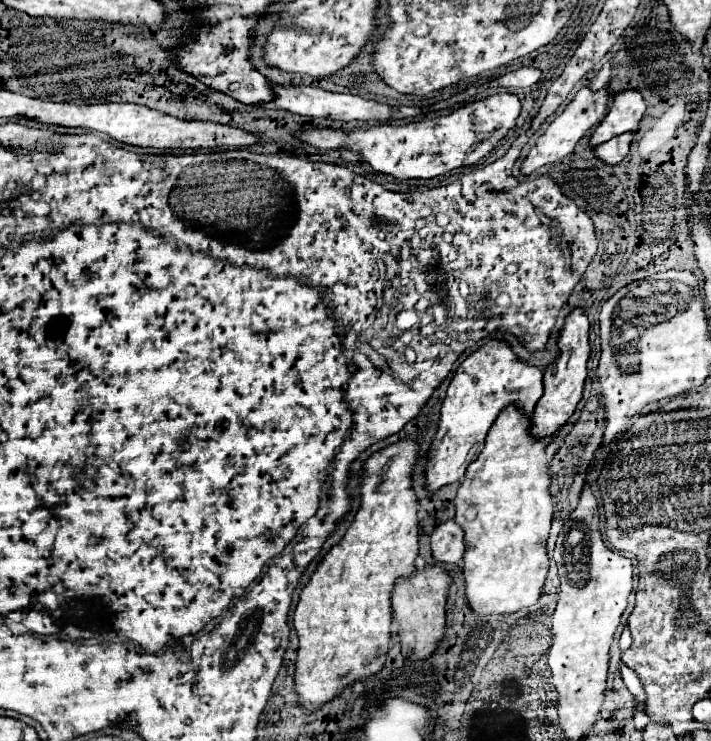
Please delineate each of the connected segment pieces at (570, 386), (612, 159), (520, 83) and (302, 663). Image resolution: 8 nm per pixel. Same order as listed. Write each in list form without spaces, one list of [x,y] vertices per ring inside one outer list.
[[[582,307],[572,309],[566,319],[564,327],[558,337],[558,359],[552,367],[552,363],[544,371],[544,395],[536,403],[534,415],[532,415],[532,435],[536,439],[550,437],[558,431],[560,425],[564,425],[570,415],[574,413],[578,401],[582,399],[582,387],[586,381],[586,361],[590,357],[590,345],[588,345],[588,317]]]
[[[622,133],[622,135],[618,135],[618,137],[614,137],[614,139],[606,141],[606,143],[600,143],[594,149],[596,151],[596,157],[602,159],[604,163],[610,163],[610,165],[620,163],[626,157],[628,149],[630,149],[632,137],[634,137],[632,133]]]
[[[520,67],[516,71],[510,71],[502,77],[498,77],[500,87],[530,87],[540,79],[540,69],[534,67]]]
[[[398,441],[388,445],[364,461],[360,489],[360,507],[346,529],[344,537],[330,547],[320,559],[316,571],[300,593],[294,611],[294,627],[298,631],[300,647],[296,659],[296,693],[304,709],[314,711],[326,701],[342,693],[348,683],[364,679],[382,669],[392,641],[392,589],[396,577],[414,573],[414,559],[418,555],[418,497],[412,489],[412,471],[418,463],[418,443]]]

